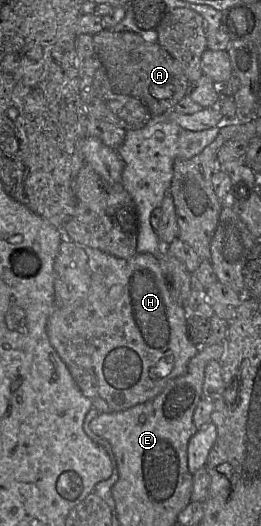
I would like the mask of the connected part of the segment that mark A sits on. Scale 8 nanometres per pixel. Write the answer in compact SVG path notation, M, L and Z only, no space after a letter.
M103 29L92 37L112 89L118 94L138 98L152 116L169 113L188 95L191 83L181 65L156 41L147 41L134 32L112 29Z

